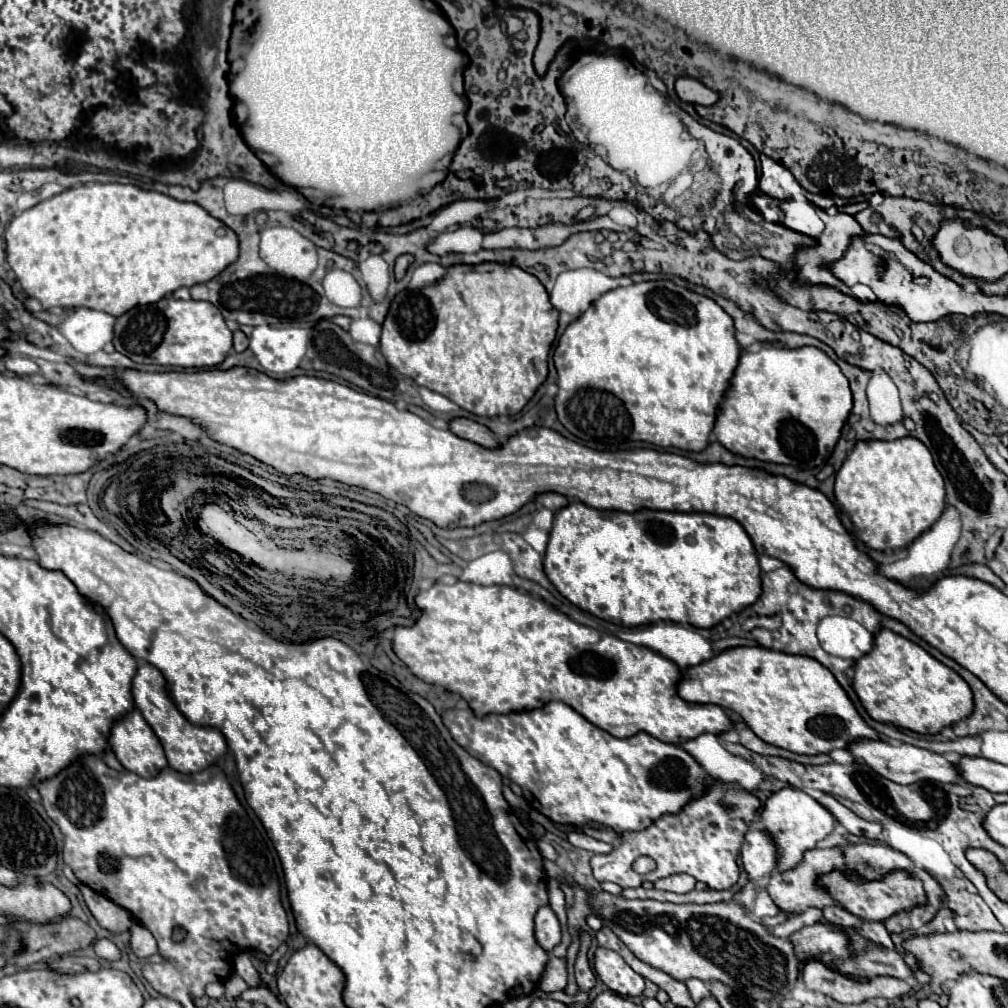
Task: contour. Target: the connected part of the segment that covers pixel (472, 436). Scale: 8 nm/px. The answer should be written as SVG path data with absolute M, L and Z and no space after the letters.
M453 418L449 422L449 430L453 434L457 434L459 438L465 438L465 440L471 440L471 442L477 442L485 448L497 448L501 442L497 440L497 436L483 424L477 424L475 420L469 420L469 418Z

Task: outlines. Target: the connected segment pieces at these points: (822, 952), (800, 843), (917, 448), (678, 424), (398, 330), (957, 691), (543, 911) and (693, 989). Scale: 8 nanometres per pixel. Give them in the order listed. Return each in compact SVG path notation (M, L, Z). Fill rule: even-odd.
M817 922L805 926L803 930L791 936L799 960L819 958L825 964L831 964L833 958L845 958L849 954L849 938L845 932L839 932L829 922Z
M791 786L781 788L765 802L761 810L761 820L765 824L765 832L769 832L777 848L781 848L781 864L777 866L777 870L781 872L793 868L801 860L805 850L815 848L815 844L825 840L839 824L837 818L823 804L819 804L813 796Z
M913 436L897 438L897 440L865 440L857 442L853 452L845 458L843 466L835 476L835 498L843 506L843 510L851 516L857 526L859 538L875 550L899 550L907 548L919 534L933 526L933 520L941 516L945 510L945 486L943 476L933 464L933 456L925 444L921 444Z
M649 280L649 282L639 282L631 286L619 286L615 290L605 292L599 296L577 320L573 320L565 332L561 334L555 354L553 354L553 364L557 368L557 386L559 392L555 396L555 410L559 416L559 422L579 440L585 444L591 444L599 450L619 450L627 442L649 442L661 448L679 448L679 450L693 450L699 452L709 444L709 434L713 430L715 418L717 418L717 406L723 400L723 394L729 386L729 378L733 376L737 362L741 356L741 346L735 340L735 326L733 318L711 298L691 292L683 286L677 286L671 280Z
M483 262L483 264L473 264L473 266L457 264L457 266L449 266L445 276L441 280L437 280L435 284L423 286L419 290L403 290L393 298L393 302L389 306L389 312L385 316L385 322L383 322L381 354L385 356L389 366L395 368L399 374L415 380L419 386L425 386L433 392L439 392L439 394L447 396L449 400L453 400L455 404L459 404L467 412L473 412L477 416L505 416L505 414L515 416L531 400L535 390L547 378L547 356L549 356L551 344L553 344L555 334L557 334L557 318L559 318L559 312L551 306L545 286L539 282L537 276L521 270L519 266L499 264L499 262Z
M883 628L875 634L875 644L869 654L865 654L861 660L855 662L855 678L853 688L869 712L873 720L887 722L893 726L901 726L907 730L913 730L917 734L937 734L945 726L953 726L957 720L963 720L973 712L973 694L969 684L951 668L935 660L929 652L925 652L915 642Z
M541 906L535 914L535 938L545 950L553 950L561 942L561 924L551 906Z
M689 978L687 980L687 988L689 988L689 994L691 994L691 998L695 1002L699 1002L699 1000L703 1000L703 998L707 998L711 994L709 988L707 988L707 984L701 982L701 980L697 980L697 978Z

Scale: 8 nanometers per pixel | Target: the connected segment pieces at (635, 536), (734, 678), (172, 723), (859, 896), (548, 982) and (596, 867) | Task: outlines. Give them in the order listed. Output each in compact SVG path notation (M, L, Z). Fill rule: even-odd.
M571 502L555 512L543 566L553 586L569 602L597 618L623 626L675 622L695 628L711 628L731 616L731 612L751 606L761 594L761 568L749 534L737 520L715 514L657 510L639 510L629 514L621 510L597 510L583 502Z
M731 648L705 664L683 670L679 696L687 702L717 704L739 712L749 728L767 744L797 754L827 754L859 740L881 740L881 736L859 716L855 704L817 660L793 656L769 648Z
M141 662L137 666L137 672L135 672L133 682L131 682L131 696L133 696L135 708L141 710L145 722L153 728L159 742L163 744L165 758L167 758L171 768L175 768L179 772L199 772L201 768L205 768L205 764L219 762L223 758L223 754L227 752L225 738L217 728L191 724L179 712L173 698L169 696L167 682L165 682L163 674L155 666L151 666L149 662Z
M831 872L831 874L823 876L819 882L829 888L831 896L839 904L843 904L847 912L851 912L863 920L879 920L881 922L891 914L909 910L909 908L925 902L925 892L921 888L921 882L907 872L891 872L889 876L885 876L885 880L879 880L879 882L867 882L857 876L845 876L841 872Z
M551 956L549 964L543 970L539 990L555 992L555 990L565 990L565 986L567 986L567 958Z
M707 780L707 788L701 796L693 798L683 806L677 814L665 814L653 820L651 826L637 832L621 832L619 844L609 854L593 854L591 868L593 876L599 882L615 882L621 888L641 886L645 880L657 882L659 878L667 878L671 874L691 874L695 880L705 882L713 890L727 890L739 880L739 850L743 836L747 832L747 824L743 818L755 820L761 808L761 800L747 792L737 782L723 780ZM649 856L655 860L657 868L647 874L637 874L631 866L635 858Z

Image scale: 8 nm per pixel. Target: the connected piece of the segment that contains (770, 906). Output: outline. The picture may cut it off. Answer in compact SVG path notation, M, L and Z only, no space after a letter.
M761 892L757 896L757 902L755 902L755 910L751 912L755 918L765 918L765 916L775 916L777 914L777 906L773 904L773 900L769 898L767 892Z

